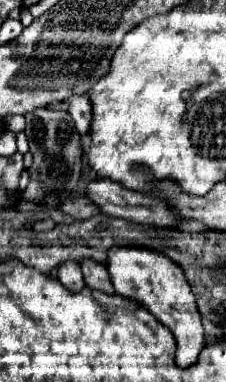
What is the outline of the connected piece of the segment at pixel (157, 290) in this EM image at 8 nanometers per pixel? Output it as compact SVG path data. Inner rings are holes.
M114 246L108 250L106 268L110 272L114 290L124 296L132 298L144 308L148 308L164 326L172 330L178 342L176 350L176 364L178 366L192 366L196 362L202 346L204 346L204 328L200 320L200 312L196 308L196 298L192 288L184 276L184 270L170 260L166 254L156 252L144 246Z

